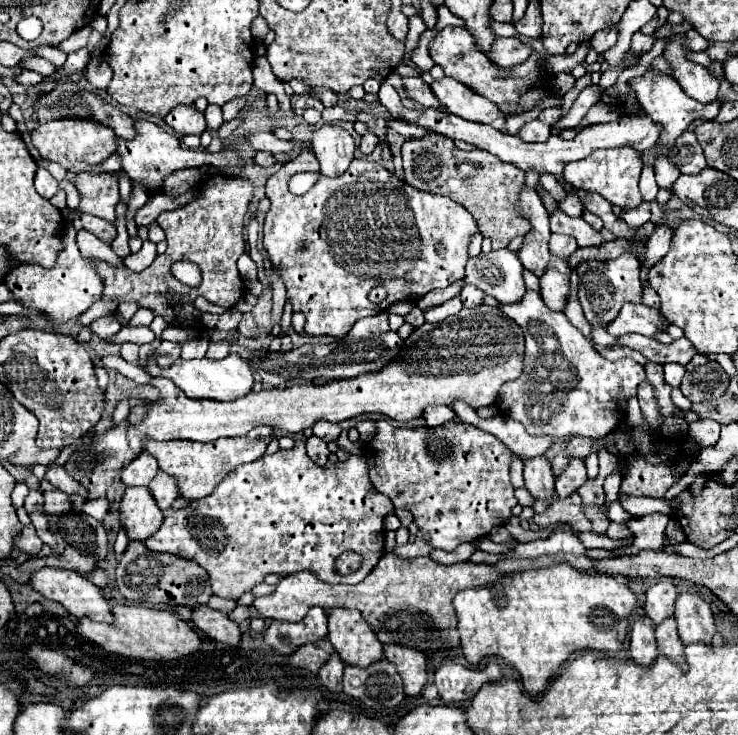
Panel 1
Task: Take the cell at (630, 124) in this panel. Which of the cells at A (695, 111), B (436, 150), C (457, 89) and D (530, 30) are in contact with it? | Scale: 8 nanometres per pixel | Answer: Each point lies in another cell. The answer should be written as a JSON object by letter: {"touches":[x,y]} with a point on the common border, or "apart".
{"A":{"touches":[656,124]},"B":{"touches":[502,160]},"C":{"touches":[475,122]},"D":"apart"}

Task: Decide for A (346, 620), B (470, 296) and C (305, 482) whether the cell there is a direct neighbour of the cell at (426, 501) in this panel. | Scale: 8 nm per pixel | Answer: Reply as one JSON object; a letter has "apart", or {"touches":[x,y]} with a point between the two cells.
{"A":"apart","B":"apart","C":{"touches":[373,486]}}

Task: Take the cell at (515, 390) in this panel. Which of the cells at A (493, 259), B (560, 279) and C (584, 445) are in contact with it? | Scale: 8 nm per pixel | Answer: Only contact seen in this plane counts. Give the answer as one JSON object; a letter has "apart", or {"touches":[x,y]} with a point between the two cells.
{"A":{"touches":[515,302]},"B":{"touches":[548,306]},"C":{"touches":[572,439]}}

